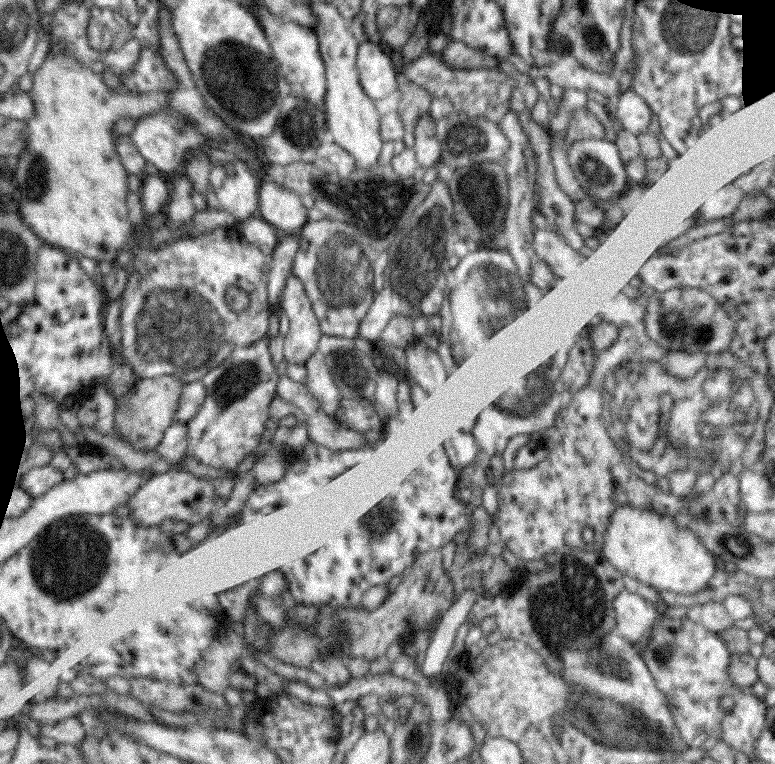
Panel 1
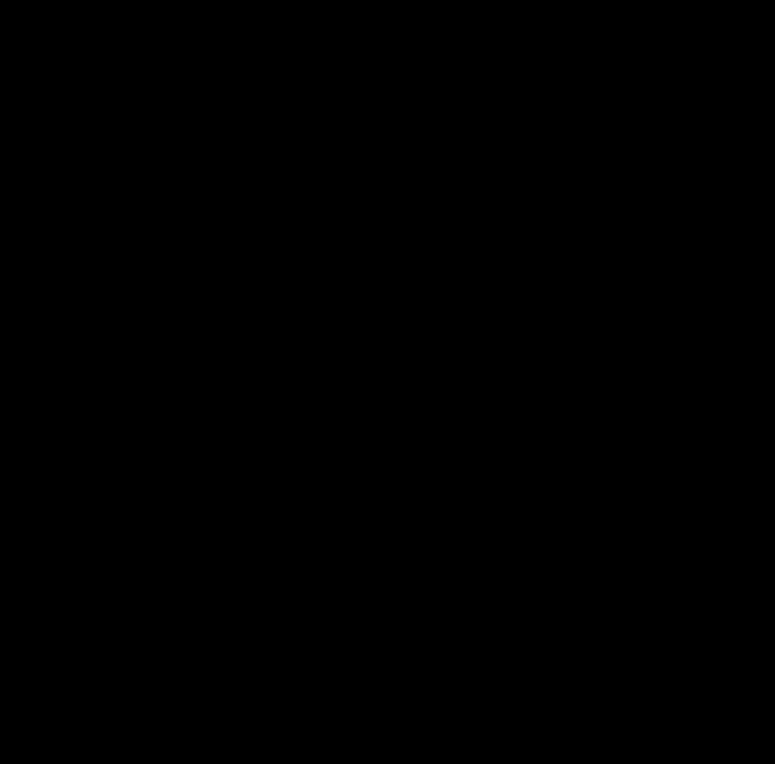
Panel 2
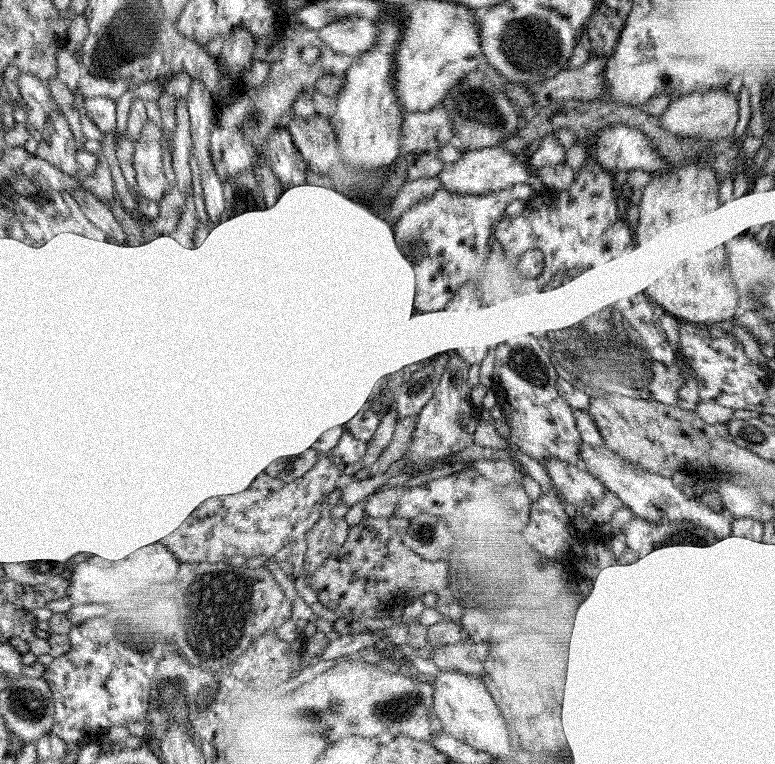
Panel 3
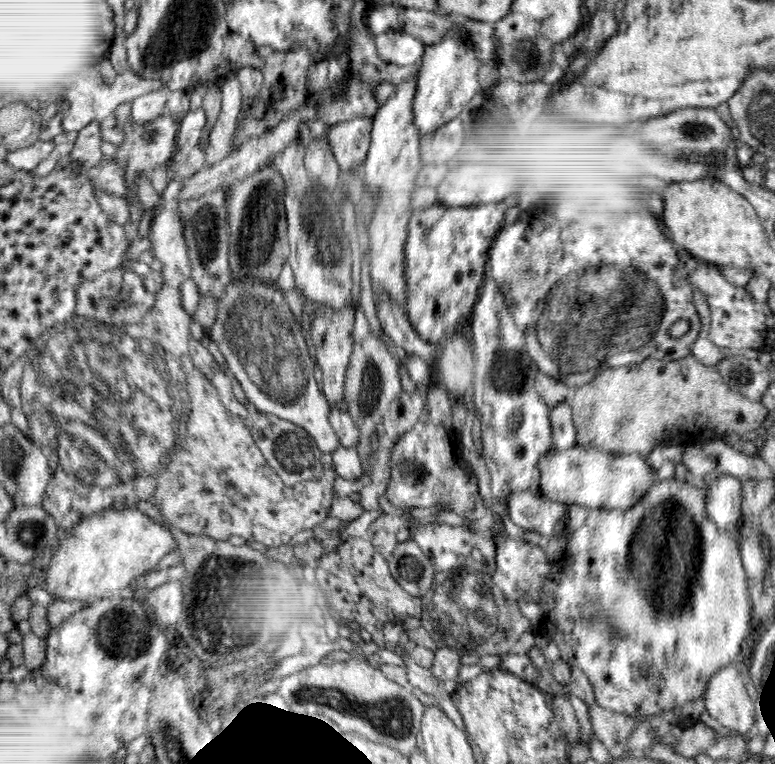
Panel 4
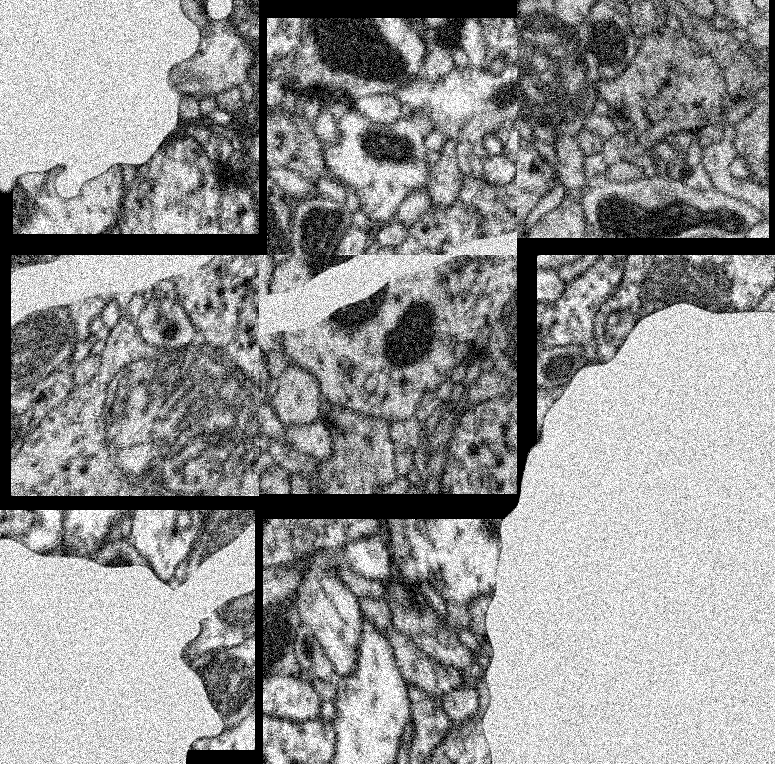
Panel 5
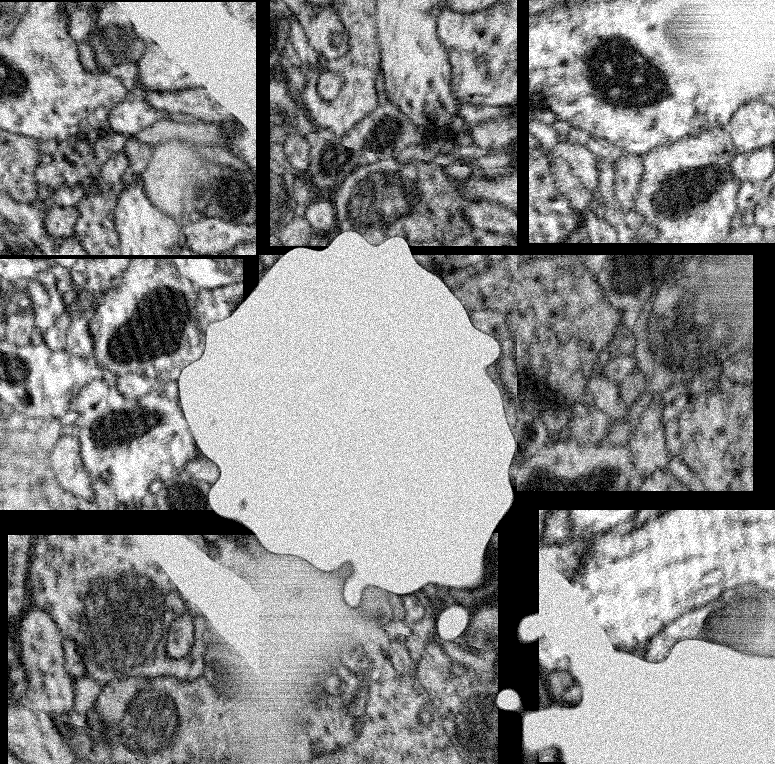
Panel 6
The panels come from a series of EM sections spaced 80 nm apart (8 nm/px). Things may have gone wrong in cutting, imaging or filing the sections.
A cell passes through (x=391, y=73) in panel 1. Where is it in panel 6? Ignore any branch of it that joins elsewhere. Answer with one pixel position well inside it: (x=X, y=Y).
(x=132, y=115)

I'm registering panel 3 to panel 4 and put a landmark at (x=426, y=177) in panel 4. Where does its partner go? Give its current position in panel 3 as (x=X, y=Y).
(x=417, y=170)

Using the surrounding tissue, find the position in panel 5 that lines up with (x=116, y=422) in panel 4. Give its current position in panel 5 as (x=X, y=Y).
(x=166, y=435)

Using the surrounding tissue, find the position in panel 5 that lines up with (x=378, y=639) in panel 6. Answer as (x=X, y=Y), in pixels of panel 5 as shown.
(x=109, y=362)

